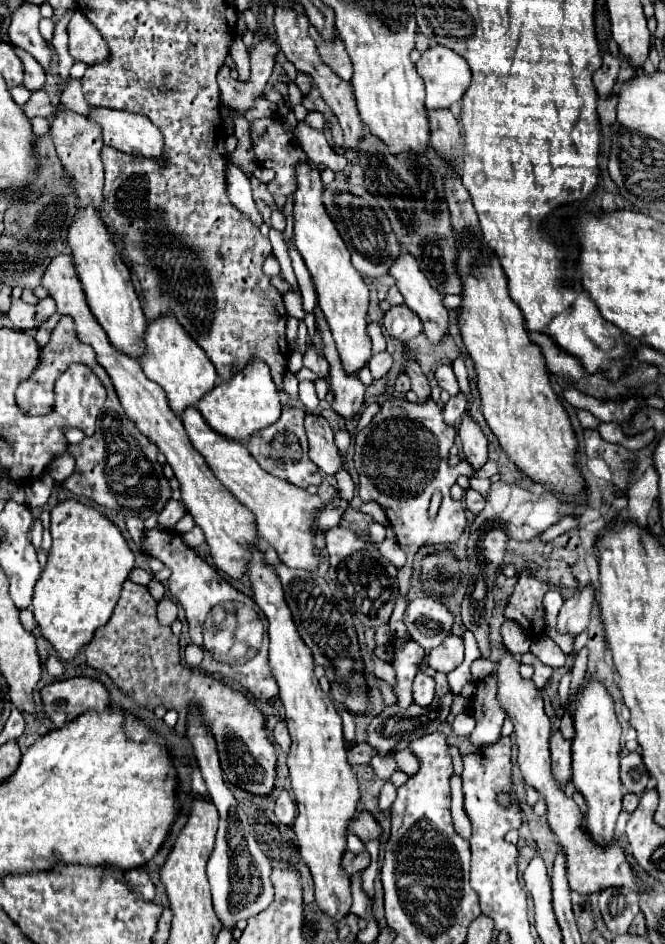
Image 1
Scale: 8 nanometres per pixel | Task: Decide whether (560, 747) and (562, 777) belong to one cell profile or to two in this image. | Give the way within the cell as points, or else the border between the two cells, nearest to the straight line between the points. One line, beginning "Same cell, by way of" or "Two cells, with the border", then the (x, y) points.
Same cell, by way of (563, 762)

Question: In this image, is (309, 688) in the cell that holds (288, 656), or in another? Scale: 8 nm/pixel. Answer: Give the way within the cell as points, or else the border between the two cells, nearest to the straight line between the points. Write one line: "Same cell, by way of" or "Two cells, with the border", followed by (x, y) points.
Same cell, by way of (295, 672)

